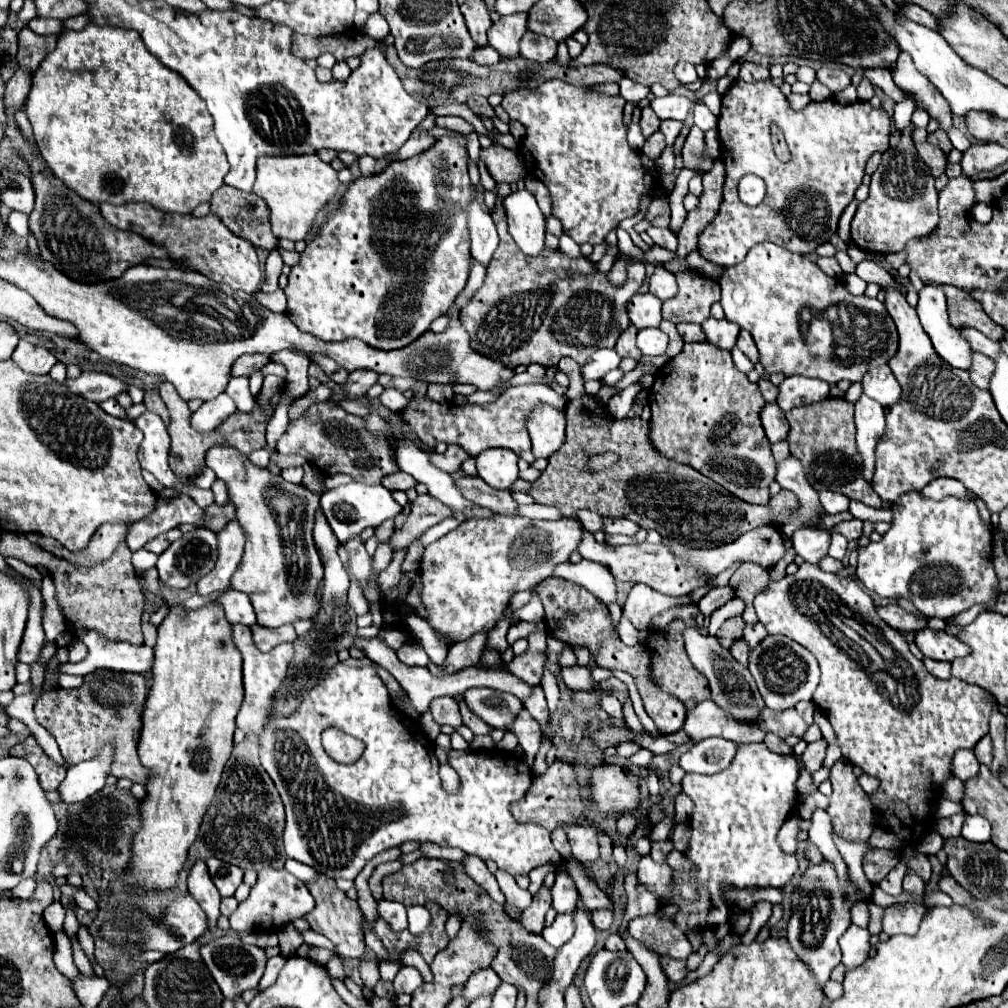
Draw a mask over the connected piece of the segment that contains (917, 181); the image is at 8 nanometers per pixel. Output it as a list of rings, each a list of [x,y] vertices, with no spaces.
[[[910,125],[902,133],[902,139],[900,139],[898,147],[888,149],[886,153],[882,153],[882,163],[876,169],[876,173],[872,175],[870,195],[868,195],[868,199],[864,203],[858,205],[856,215],[852,219],[852,227],[850,227],[852,241],[854,241],[856,247],[860,247],[866,253],[888,255],[888,253],[902,251],[904,245],[910,239],[924,237],[924,235],[932,233],[936,229],[938,221],[940,221],[940,217],[938,217],[938,191],[934,189],[934,177],[932,177],[932,173],[928,173],[928,167],[924,165],[924,161],[920,161],[920,157],[916,153],[916,147],[914,147],[912,137],[910,137],[910,129],[912,127],[914,125]]]

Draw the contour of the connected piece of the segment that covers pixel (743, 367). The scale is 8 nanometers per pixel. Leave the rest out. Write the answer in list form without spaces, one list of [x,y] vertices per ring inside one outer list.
[[[734,347],[734,349],[732,349],[732,357],[734,357],[736,367],[738,367],[742,373],[748,373],[748,371],[752,371],[752,369],[754,369],[754,365],[748,361],[748,357],[746,357],[744,353],[740,353],[740,349],[738,349],[738,347]]]

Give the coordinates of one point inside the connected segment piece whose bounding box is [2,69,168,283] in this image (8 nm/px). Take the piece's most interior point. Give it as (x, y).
(73, 236)

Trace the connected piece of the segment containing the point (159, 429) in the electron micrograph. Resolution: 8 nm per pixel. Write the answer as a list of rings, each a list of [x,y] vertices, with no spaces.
[[[146,411],[136,421],[136,427],[144,433],[144,441],[138,451],[138,459],[142,469],[150,471],[164,487],[176,485],[180,479],[168,465],[170,455],[170,435],[156,413]]]

